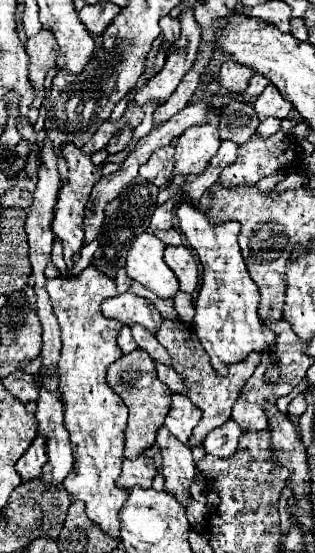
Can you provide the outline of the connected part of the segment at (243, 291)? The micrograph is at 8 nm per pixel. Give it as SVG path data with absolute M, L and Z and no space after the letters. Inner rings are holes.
M182 201L176 209L180 229L186 235L190 247L196 251L202 263L202 287L196 297L196 315L194 315L194 331L200 339L204 351L210 355L210 363L216 375L228 373L228 365L246 361L250 353L258 355L270 355L270 365L266 367L266 383L276 383L278 379L278 365L274 357L274 333L264 331L264 323L260 321L256 309L260 303L258 287L252 281L246 263L242 259L240 247L238 247L238 233L240 225L234 221L228 221L224 225L212 225L210 219L196 209L194 205L188 205L188 201Z

